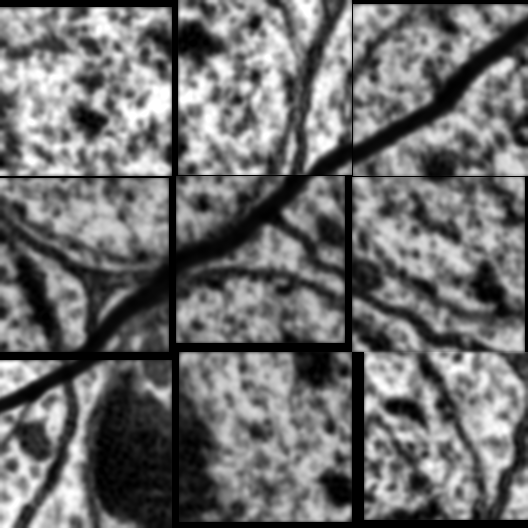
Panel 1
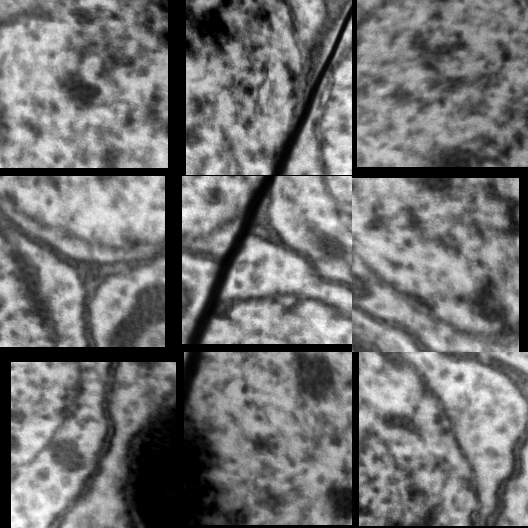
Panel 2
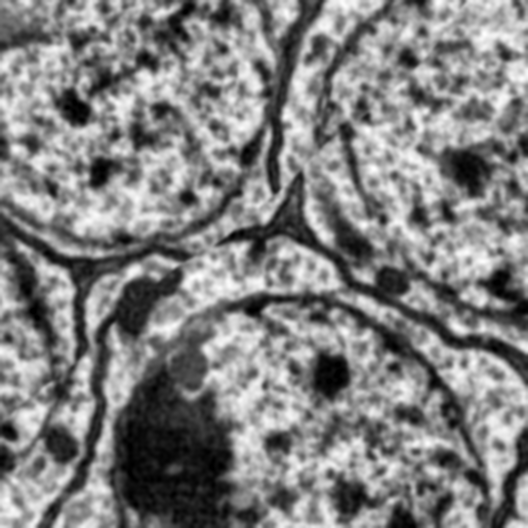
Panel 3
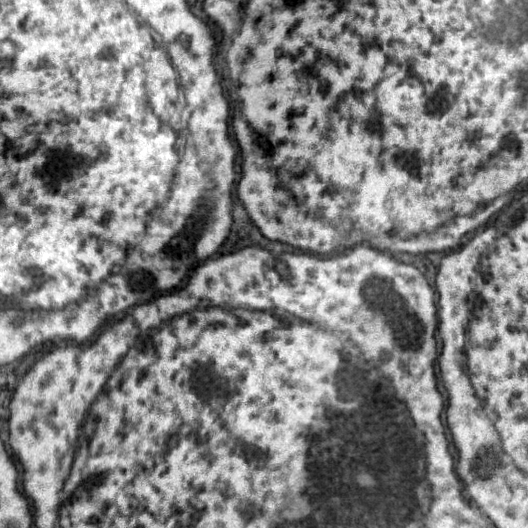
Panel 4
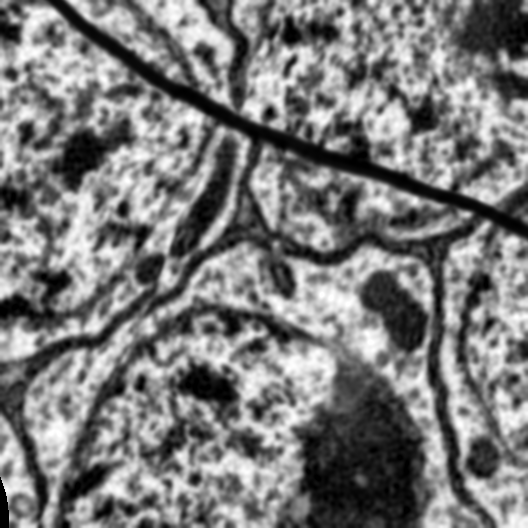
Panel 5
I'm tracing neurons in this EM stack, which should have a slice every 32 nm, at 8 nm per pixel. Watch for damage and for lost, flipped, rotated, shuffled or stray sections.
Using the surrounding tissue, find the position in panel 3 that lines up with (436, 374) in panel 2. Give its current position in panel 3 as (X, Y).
(442, 363)

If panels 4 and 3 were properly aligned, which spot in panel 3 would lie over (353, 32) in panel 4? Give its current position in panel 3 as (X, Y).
(165, 52)

